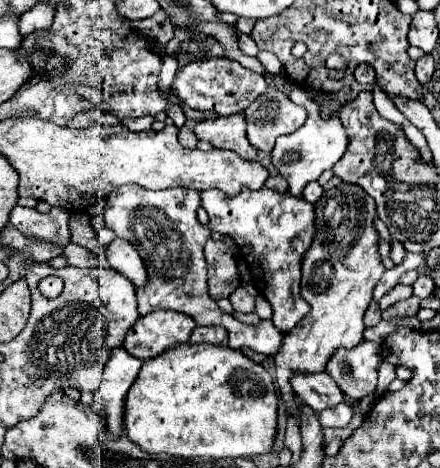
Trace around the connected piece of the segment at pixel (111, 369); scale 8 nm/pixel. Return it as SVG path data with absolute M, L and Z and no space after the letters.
M113 348L113 352L109 354L109 360L103 372L103 382L95 392L93 410L99 414L105 412L107 432L113 432L113 436L121 436L125 396L131 384L135 382L141 366L143 366L143 360L129 356L125 348Z

